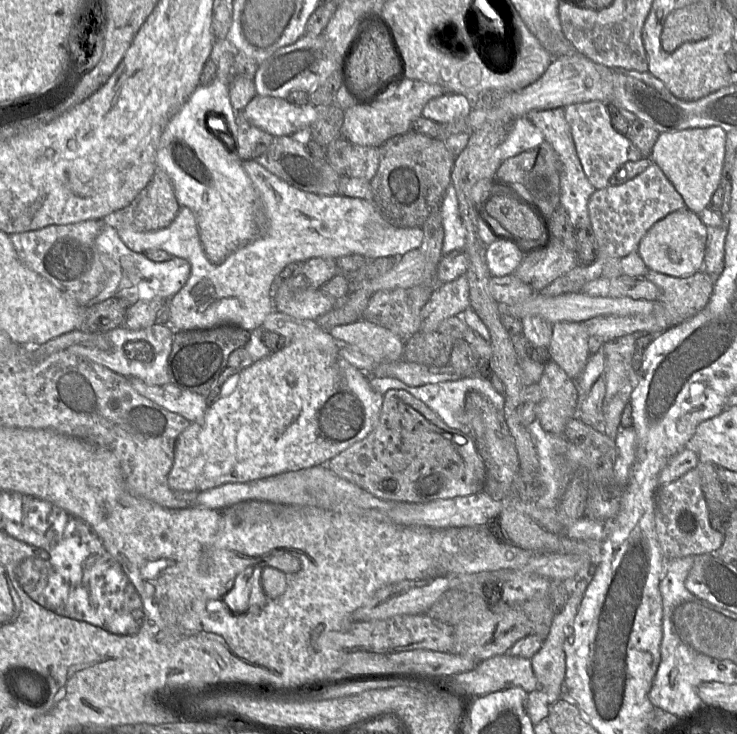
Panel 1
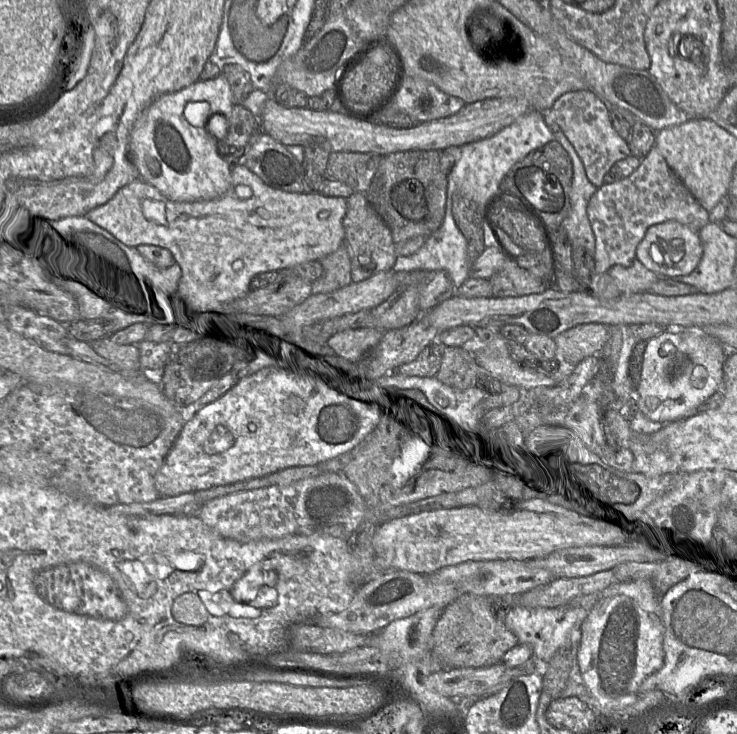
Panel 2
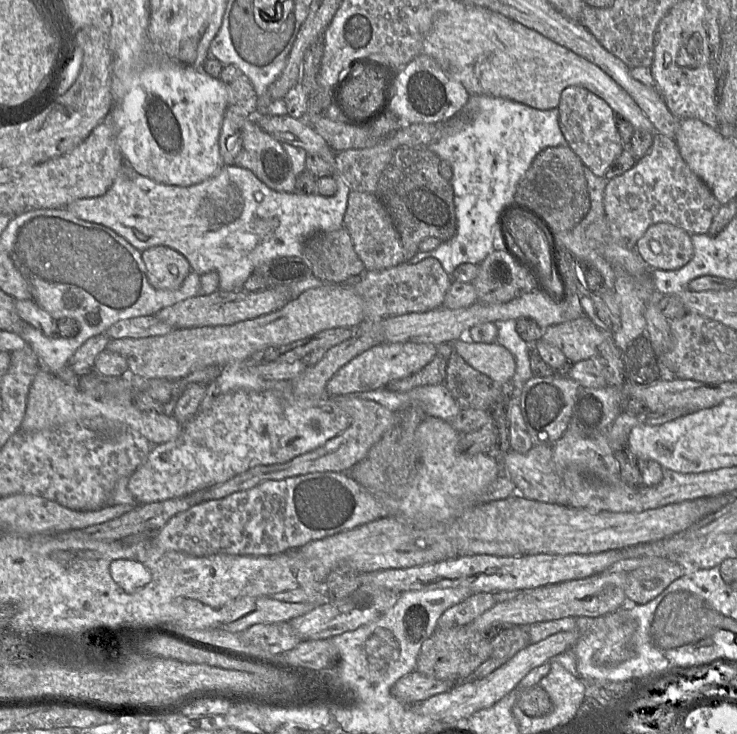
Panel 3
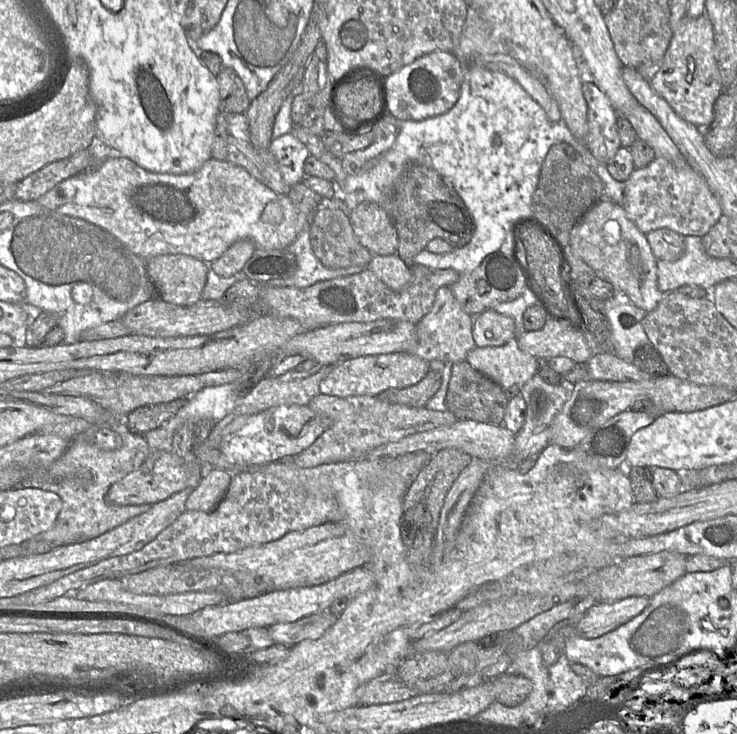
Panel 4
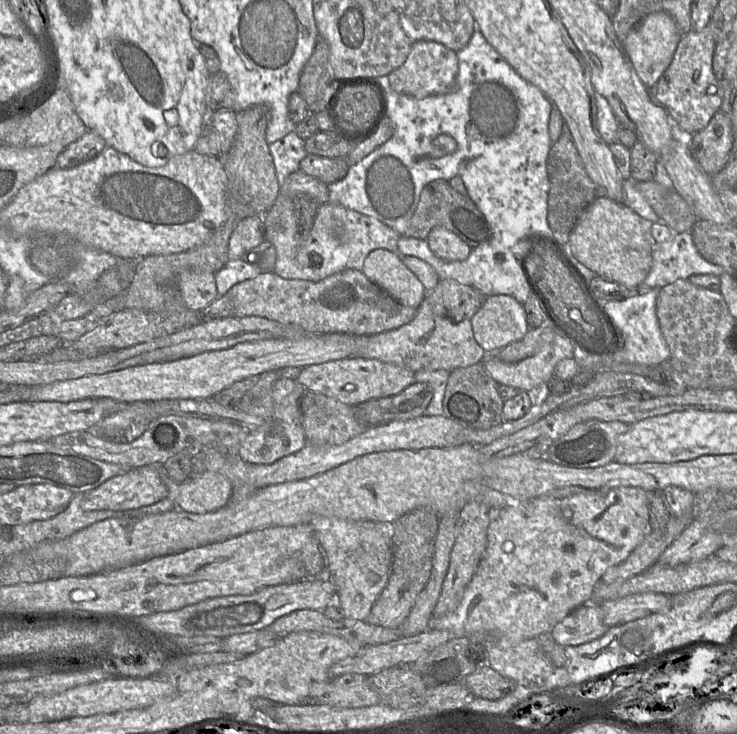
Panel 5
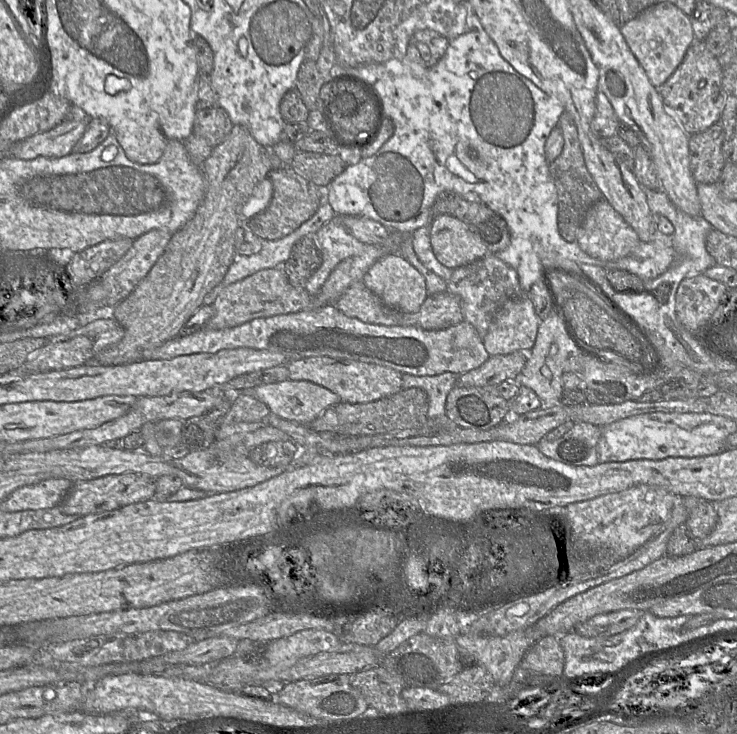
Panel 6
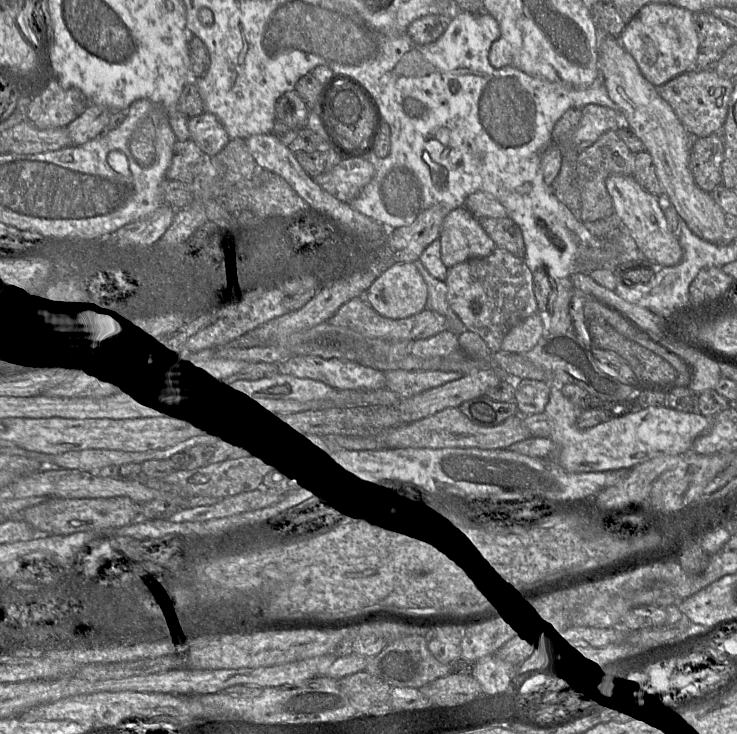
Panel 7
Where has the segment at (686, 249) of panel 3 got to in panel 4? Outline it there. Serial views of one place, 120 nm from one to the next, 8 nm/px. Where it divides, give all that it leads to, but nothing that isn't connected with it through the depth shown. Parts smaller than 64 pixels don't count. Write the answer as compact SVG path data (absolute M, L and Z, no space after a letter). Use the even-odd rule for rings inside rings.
M668 228L656 229L646 234L652 253L658 261L678 260L685 252L684 237Z

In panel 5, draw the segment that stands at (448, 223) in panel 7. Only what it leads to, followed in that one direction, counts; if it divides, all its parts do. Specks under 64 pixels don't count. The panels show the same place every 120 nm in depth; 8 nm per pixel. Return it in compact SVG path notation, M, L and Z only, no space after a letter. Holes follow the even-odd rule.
M444 227L433 228L427 242L435 255L446 261L466 260L472 250L461 238Z

